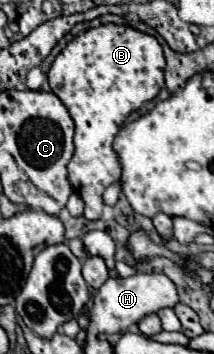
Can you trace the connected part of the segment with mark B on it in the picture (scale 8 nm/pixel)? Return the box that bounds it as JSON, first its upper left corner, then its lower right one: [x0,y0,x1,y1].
[48,25,164,221]

